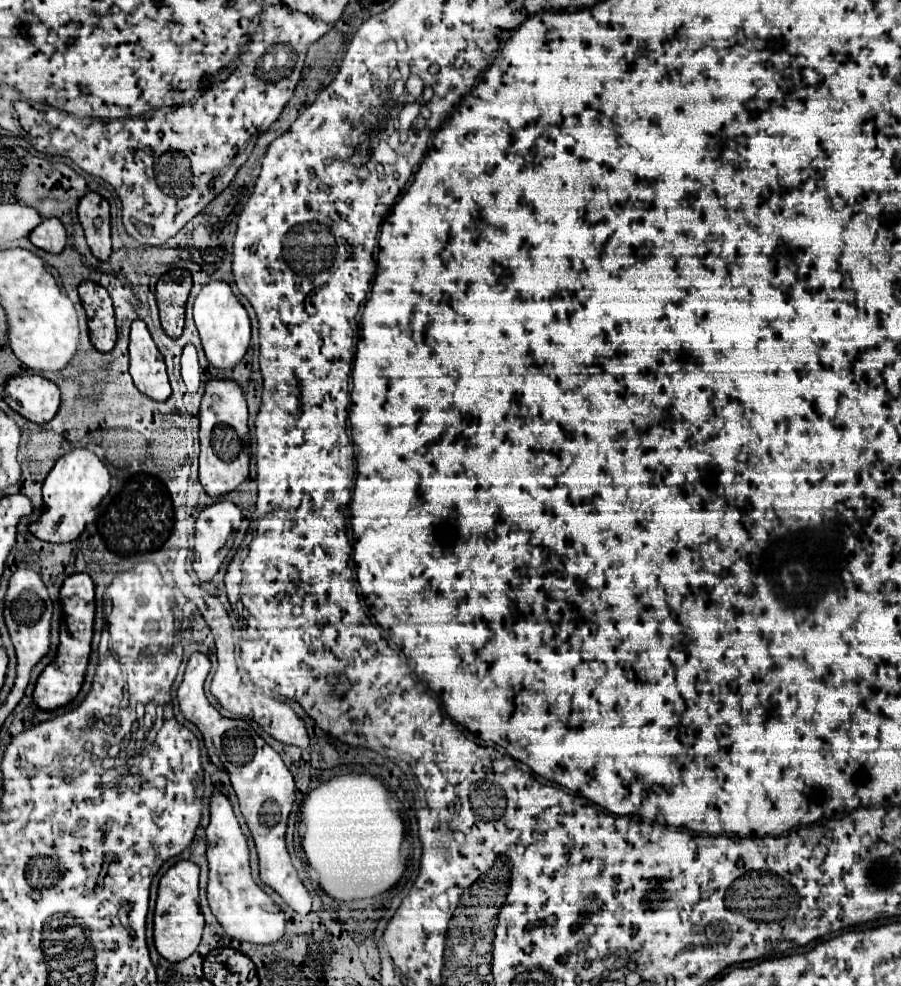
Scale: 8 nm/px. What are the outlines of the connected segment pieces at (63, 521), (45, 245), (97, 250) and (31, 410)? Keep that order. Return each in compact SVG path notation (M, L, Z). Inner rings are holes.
M74 449L60 457L44 481L44 515L30 523L30 531L48 543L68 543L80 537L86 519L110 491L110 473L106 465L88 449Z
M44 219L30 233L30 241L48 253L60 253L66 245L66 229L60 219Z
M94 191L86 193L78 203L78 217L80 217L80 223L84 227L84 233L86 233L86 239L88 239L92 253L100 261L106 261L112 253L108 201Z
M18 375L6 383L4 401L32 423L48 423L56 417L62 395L60 389L40 375Z

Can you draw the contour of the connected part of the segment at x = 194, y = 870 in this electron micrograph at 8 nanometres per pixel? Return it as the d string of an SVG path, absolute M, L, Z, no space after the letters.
M178 861L160 879L158 901L154 911L154 945L168 961L182 961L190 957L202 937L204 915L198 907L198 875L200 867L192 861Z

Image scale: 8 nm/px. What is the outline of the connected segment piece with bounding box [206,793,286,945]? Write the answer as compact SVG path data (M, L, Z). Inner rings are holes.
M222 793L212 795L210 825L206 829L206 837L210 843L206 851L208 865L210 865L208 903L218 923L224 927L226 935L256 945L272 945L280 941L280 937L284 937L286 933L284 911L252 879L248 839L240 829L240 823L232 811L230 801Z

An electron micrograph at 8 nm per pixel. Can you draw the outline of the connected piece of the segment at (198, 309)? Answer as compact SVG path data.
M210 281L194 301L194 323L198 327L206 359L220 371L232 371L248 351L250 319L242 303L232 293L226 281Z

